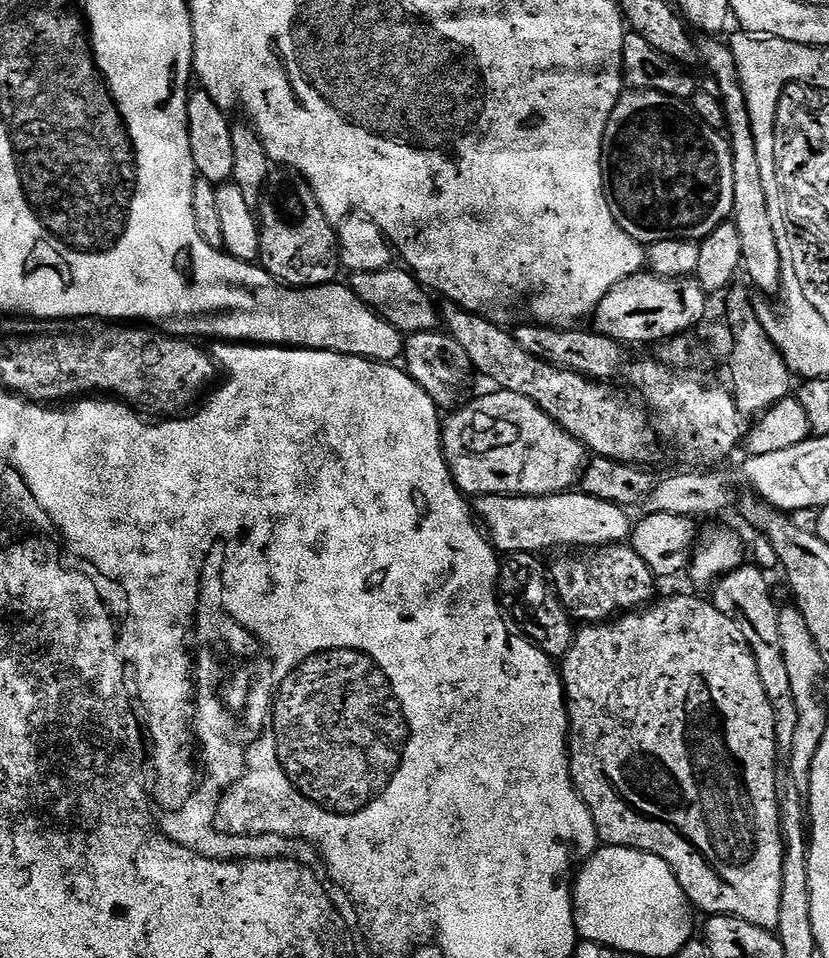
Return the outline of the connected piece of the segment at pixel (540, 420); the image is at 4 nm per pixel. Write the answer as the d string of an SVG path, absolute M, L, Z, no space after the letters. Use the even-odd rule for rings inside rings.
M491 391L477 400L469 399L442 420L444 457L465 497L553 496L573 491L584 475L584 445L562 430L530 398Z

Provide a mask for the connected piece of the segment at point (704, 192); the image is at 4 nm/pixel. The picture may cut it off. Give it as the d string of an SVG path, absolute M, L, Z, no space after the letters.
M628 90L621 95L620 101L609 114L610 122L606 126L604 145L602 146L602 166L604 167L604 193L610 202L610 214L614 214L614 222L630 234L640 244L645 246L654 242L667 240L694 240L702 241L707 238L715 228L725 223L732 215L734 206L734 162L732 161L732 145L723 131L701 124L693 115L692 105L687 100L679 100L666 94L657 92L637 92Z

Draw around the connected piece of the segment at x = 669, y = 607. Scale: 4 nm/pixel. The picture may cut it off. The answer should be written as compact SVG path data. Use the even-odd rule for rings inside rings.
M672 596L669 600L657 599L655 602L635 611L621 615L611 622L599 624L585 623L584 629L575 633L572 648L562 660L562 679L564 681L564 698L568 705L568 723L570 725L570 739L568 750L570 759L568 769L572 772L572 785L576 793L586 802L590 814L594 818L596 835L599 843L604 846L617 848L636 848L639 852L649 852L658 858L662 858L672 868L672 873L678 878L685 897L693 909L701 908L704 914L713 916L737 916L746 922L750 922L759 928L774 930L778 926L778 910L782 906L782 862L784 861L784 835L780 833L780 798L778 795L778 783L776 784L776 715L774 706L770 706L770 698L766 694L766 686L762 686L762 678L758 674L756 659L752 653L752 647L746 642L742 630L722 610L718 610L711 599L699 600L696 596Z

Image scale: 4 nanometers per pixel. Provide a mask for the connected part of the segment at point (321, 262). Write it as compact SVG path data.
M276 170L269 175L268 182L264 185L264 197L260 200L258 219L260 221L260 259L258 263L260 267L265 268L275 280L280 281L281 285L289 288L321 288L323 284L333 283L333 281L339 277L336 275L342 272L342 265L340 262L340 241L338 239L337 229L326 218L326 214L322 214L322 206L318 206L318 198L314 194L314 190L308 185L308 181L305 180L299 172Z

